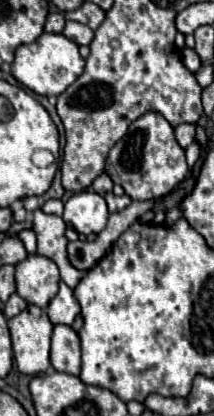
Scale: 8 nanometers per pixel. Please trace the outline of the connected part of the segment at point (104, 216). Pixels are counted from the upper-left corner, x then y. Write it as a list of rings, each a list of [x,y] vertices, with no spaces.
[[[84,190],[72,194],[64,204],[64,222],[78,234],[98,234],[108,222],[108,208],[100,194],[94,190]]]

